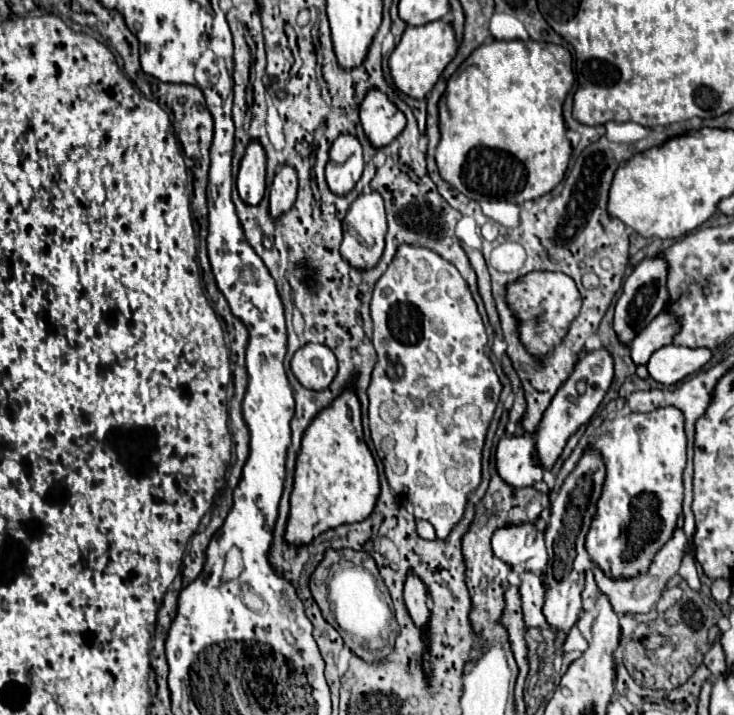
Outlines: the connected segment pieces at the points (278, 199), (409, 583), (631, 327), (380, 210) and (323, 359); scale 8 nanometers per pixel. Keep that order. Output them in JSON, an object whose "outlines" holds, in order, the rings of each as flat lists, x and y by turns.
{"outlines":[[[284,165,280,173,276,173,274,183,270,187,270,217,278,219,286,211,292,209,296,201,296,189,298,189,298,177,290,165]],[[410,573,410,577,406,579,406,585,404,585,404,601,406,601,406,607,408,607,414,623,422,629,426,627,426,621,430,617,426,599,428,599,426,585,422,585,422,581,418,581,418,577,414,577,414,573]],[[648,257,636,265,630,277,622,285,622,295,614,307,614,331,622,345,630,345,634,337,658,315,666,309,666,261,662,257]],[[374,191,360,195,350,205,350,211,344,219,344,241,340,245,342,259,356,269,372,269,382,257,384,237,386,237,386,211,382,197]],[[306,343,302,345,292,361,290,361,294,377,312,391,322,391,330,385,334,379,334,373,338,371,338,363,334,353,320,343]]]}

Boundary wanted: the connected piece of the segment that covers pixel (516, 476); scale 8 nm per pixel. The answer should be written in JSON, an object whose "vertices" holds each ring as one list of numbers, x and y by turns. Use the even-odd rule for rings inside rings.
{"vertices":[[502,437,496,447,496,471,512,487,530,487,542,481,542,469,532,463,534,437]]}

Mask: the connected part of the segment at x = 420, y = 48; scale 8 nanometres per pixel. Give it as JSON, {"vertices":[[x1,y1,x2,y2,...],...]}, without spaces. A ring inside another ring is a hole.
{"vertices":[[434,21,434,23,422,25,422,27,406,27,400,43,396,45,396,49,392,51,392,55,388,59,388,67,390,67,390,75,394,79,394,85,412,99,424,99,436,85,444,67,456,55,456,49,458,49,458,45,456,45,454,29,450,23]]}

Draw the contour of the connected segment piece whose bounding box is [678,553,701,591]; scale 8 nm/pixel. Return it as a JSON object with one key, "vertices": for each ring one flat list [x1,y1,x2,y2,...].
{"vertices":[[690,553,690,555,686,555,686,557,684,557,684,561,682,561,682,565,680,565,678,575,688,583,688,587,690,587,690,589,694,589,694,591,700,590,701,584,697,567,694,565,694,553]]}

